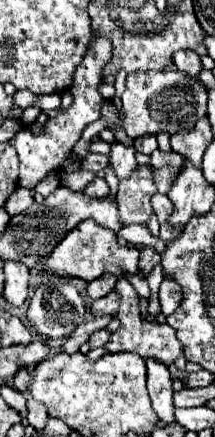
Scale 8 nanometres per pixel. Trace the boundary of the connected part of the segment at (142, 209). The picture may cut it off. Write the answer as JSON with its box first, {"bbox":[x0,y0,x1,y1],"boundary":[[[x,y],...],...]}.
{"bbox":[117,165,157,226],"boundary":[[[141,165],[127,183],[119,183],[117,205],[122,226],[146,224],[153,215],[151,197],[157,193],[153,167]]]}

